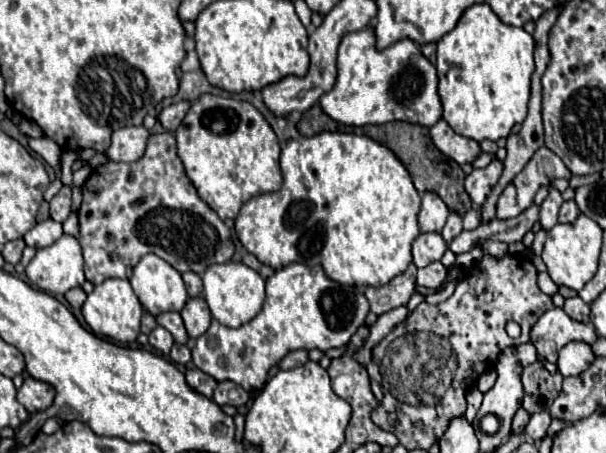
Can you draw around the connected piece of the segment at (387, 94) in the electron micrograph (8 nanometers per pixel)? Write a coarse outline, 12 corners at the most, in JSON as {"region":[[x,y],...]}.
{"region":[[345,34],[323,112],[347,126],[441,118],[413,40]]}

